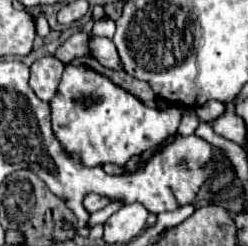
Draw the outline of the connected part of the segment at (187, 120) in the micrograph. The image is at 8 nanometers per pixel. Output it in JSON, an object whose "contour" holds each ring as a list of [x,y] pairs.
{"contour":[[[191,110],[191,112],[187,112],[185,116],[183,116],[183,120],[181,120],[181,126],[179,126],[179,134],[183,134],[183,136],[187,136],[187,134],[193,134],[193,130],[197,128],[197,124],[199,124],[199,118],[197,118],[197,114]]]}

